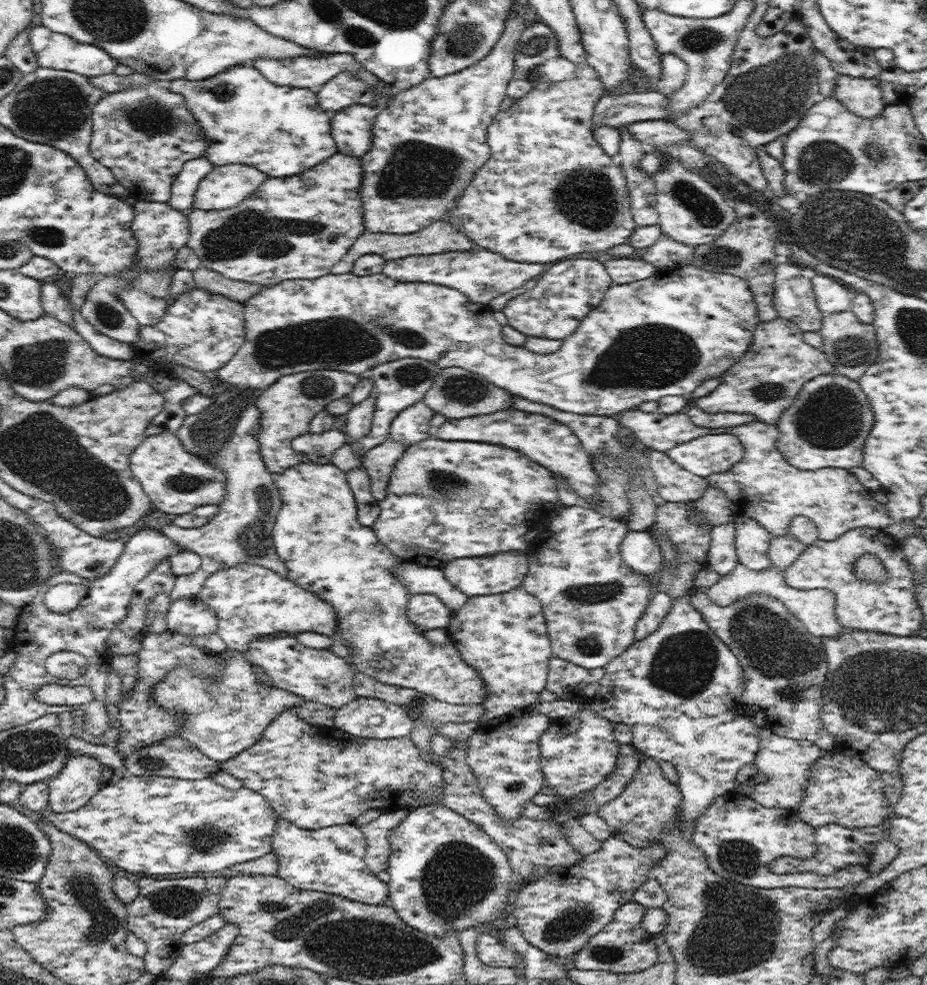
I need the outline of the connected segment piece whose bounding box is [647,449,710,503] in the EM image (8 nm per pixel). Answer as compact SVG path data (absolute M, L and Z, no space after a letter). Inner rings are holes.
M652 449L647 459L656 476L658 494L665 501L687 503L698 500L710 485L707 478L682 468L665 452Z

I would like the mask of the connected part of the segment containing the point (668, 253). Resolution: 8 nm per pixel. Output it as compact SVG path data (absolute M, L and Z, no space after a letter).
M663 235L652 246L644 250L642 258L658 269L676 267L689 262L693 250L694 247Z

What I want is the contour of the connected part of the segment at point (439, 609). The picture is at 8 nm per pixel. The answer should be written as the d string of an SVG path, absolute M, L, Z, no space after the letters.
M416 594L410 596L407 606L409 619L422 632L447 628L452 611L434 594Z

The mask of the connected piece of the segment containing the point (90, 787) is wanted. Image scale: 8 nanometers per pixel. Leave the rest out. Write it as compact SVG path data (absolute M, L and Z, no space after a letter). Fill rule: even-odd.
M72 754L66 760L64 768L49 781L49 804L55 813L78 810L86 805L100 790L101 764L93 754Z

